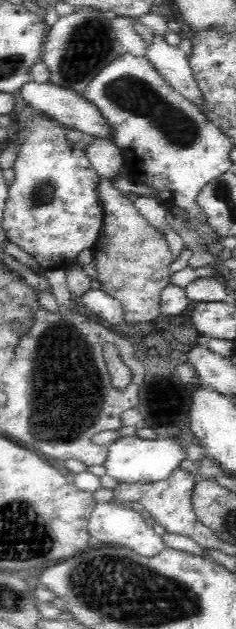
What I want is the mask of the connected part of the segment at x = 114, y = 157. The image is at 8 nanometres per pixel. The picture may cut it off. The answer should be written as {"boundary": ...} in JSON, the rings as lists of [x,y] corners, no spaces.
{"boundary":[[[104,140],[93,142],[86,149],[93,168],[98,172],[101,178],[116,182],[120,177],[122,169],[126,168],[126,156],[114,142],[106,142]]]}

